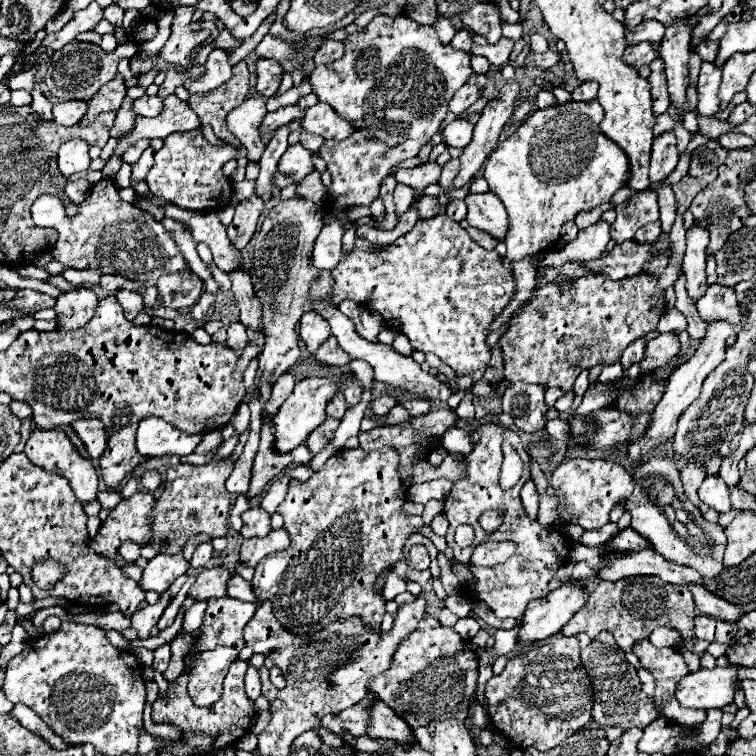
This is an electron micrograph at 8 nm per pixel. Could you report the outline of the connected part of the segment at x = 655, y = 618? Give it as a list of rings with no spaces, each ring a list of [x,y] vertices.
[[[639,575],[639,577],[625,577],[619,581],[601,581],[589,595],[587,605],[561,629],[563,635],[577,635],[587,633],[591,639],[599,631],[611,631],[615,635],[617,645],[631,653],[633,645],[641,639],[647,639],[651,631],[659,627],[675,627],[681,635],[693,637],[691,621],[695,617],[695,603],[691,591],[683,585],[669,585],[653,575]]]

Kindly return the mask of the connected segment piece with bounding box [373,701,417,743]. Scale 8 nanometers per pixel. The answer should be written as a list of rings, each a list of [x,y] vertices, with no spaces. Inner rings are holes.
[[[381,701],[373,709],[373,737],[385,737],[385,739],[407,741],[407,743],[417,741],[411,727],[389,705]]]

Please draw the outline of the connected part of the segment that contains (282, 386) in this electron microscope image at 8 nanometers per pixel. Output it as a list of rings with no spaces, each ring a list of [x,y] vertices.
[[[287,371],[287,373],[283,373],[281,377],[279,377],[279,381],[273,385],[273,391],[271,391],[271,399],[269,399],[269,403],[265,405],[265,413],[269,415],[269,417],[273,417],[277,411],[279,411],[279,407],[283,405],[283,401],[289,397],[289,393],[293,391],[293,385],[295,385],[295,375],[291,373],[291,371]]]

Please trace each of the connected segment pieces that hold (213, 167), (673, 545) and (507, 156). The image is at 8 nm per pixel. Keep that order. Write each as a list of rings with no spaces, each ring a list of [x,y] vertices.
[[[195,131],[171,133],[169,137],[163,139],[163,147],[155,153],[155,163],[147,173],[145,183],[149,185],[149,191],[153,195],[163,197],[165,201],[179,205],[183,209],[193,209],[193,211],[221,209],[229,205],[233,195],[233,187],[229,179],[223,175],[221,167],[225,161],[235,157],[237,157],[235,147],[209,145],[201,133]]]
[[[655,455],[647,461],[643,461],[643,465],[639,465],[639,469],[629,469],[631,475],[635,477],[635,493],[631,493],[631,497],[627,497],[625,501],[625,509],[631,513],[631,527],[641,533],[643,537],[647,537],[653,545],[653,549],[657,553],[661,553],[663,557],[667,557],[669,561],[675,561],[679,565],[687,565],[695,571],[699,571],[699,575],[707,581],[717,577],[723,571],[723,551],[725,551],[725,533],[719,525],[709,523],[709,521],[683,521],[687,533],[679,533],[675,527],[675,511],[685,511],[687,517],[691,513],[691,509],[695,509],[685,497],[683,497],[683,489],[681,489],[681,479],[679,479],[679,469],[675,465],[675,461],[671,461],[669,457],[661,457]]]
[[[597,101],[589,103],[563,103],[547,109],[537,109],[527,121],[523,121],[517,131],[499,143],[499,147],[489,155],[483,177],[489,189],[499,195],[509,215],[509,229],[505,235],[509,263],[521,261],[527,255],[545,251],[553,247],[561,237],[561,227],[565,221],[573,221],[579,211],[591,211],[597,205],[609,203],[613,193],[627,185],[631,175],[627,155],[619,145],[609,141],[599,131],[599,121],[603,119],[603,109]]]

